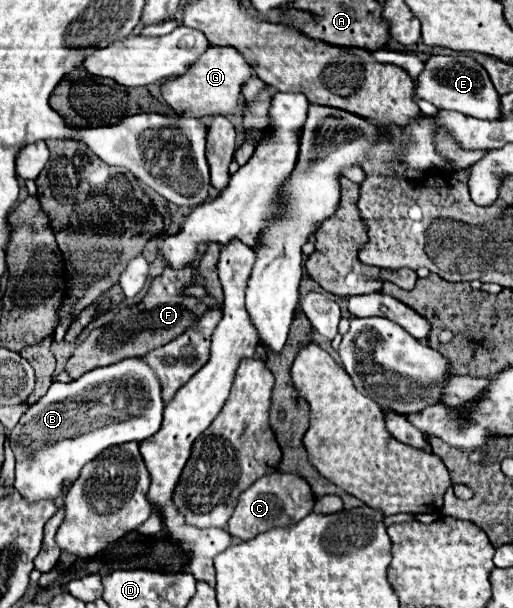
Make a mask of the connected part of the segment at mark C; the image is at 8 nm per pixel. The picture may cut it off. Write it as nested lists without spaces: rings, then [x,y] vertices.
[[[272,472],[258,478],[250,488],[246,488],[240,494],[234,514],[228,520],[228,532],[238,540],[252,540],[254,536],[266,530],[282,528],[288,526],[290,522],[302,520],[306,514],[312,512],[312,508],[314,508],[314,494],[304,478],[300,478],[298,474]]]

